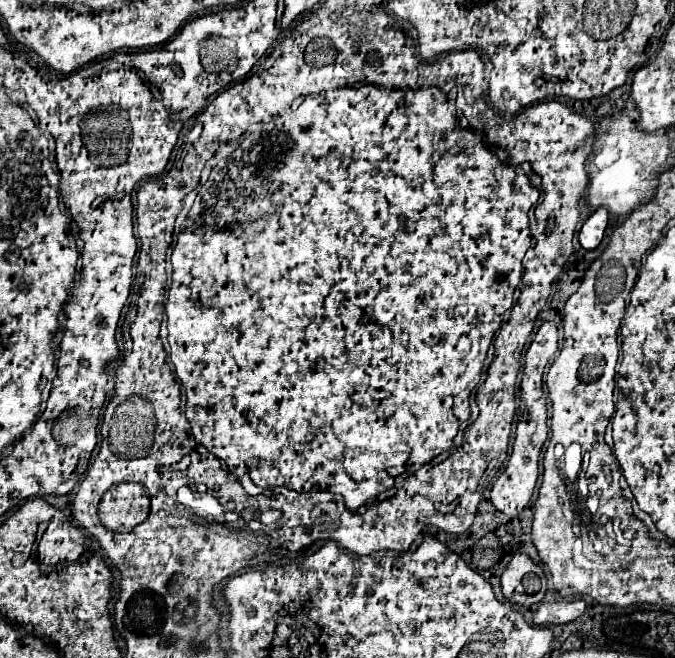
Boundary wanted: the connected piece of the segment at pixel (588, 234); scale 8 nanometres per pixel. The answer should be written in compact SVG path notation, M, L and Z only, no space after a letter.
M597 209L581 227L579 231L579 243L583 249L595 249L605 233L607 227L607 209Z

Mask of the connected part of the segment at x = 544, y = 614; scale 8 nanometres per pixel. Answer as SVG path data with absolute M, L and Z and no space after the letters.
M575 599L575 601L551 601L551 603L539 603L535 611L535 625L549 625L549 623L569 623L575 621L577 617L583 615L585 611L585 601Z

